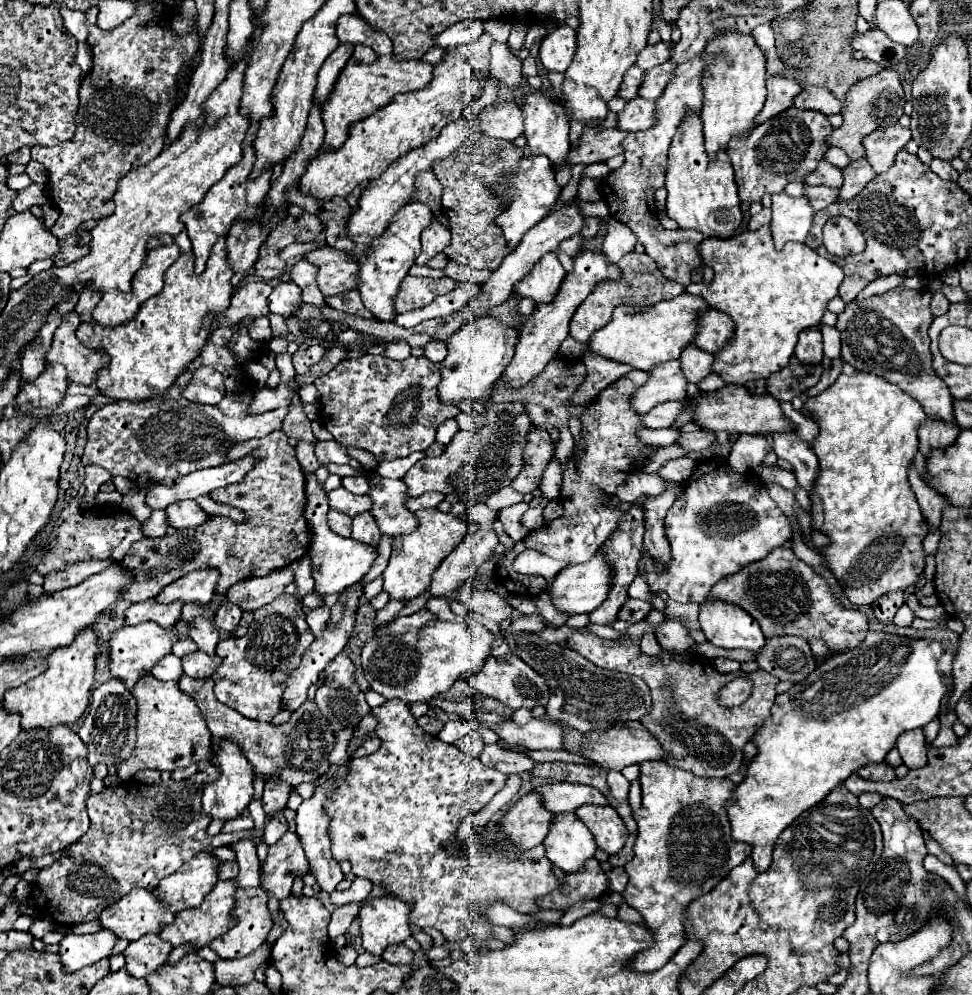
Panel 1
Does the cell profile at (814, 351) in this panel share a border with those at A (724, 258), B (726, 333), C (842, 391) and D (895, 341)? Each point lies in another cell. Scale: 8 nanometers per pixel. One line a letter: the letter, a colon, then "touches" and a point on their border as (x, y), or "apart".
A: touches (800, 333)
B: apart
C: apart
D: apart

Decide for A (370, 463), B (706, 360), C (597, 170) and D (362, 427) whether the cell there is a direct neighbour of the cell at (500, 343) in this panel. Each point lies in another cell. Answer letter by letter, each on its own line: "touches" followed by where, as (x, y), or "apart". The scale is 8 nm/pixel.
A: apart
B: apart
C: apart
D: touches (437, 389)

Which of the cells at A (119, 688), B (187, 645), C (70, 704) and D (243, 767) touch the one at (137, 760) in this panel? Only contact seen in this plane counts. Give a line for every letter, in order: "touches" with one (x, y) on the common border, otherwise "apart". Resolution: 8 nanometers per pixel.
A: touches (136, 727)
B: apart
C: apart
D: touches (213, 754)

